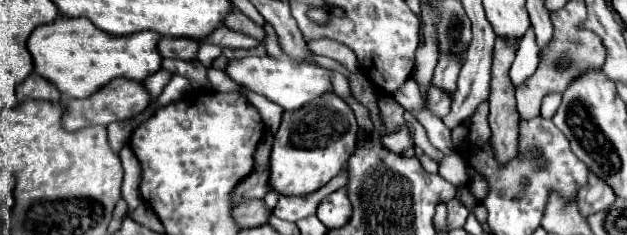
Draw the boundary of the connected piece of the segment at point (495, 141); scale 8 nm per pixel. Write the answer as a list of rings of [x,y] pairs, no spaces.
[[[496,39],[494,45],[494,61],[492,61],[492,81],[490,81],[490,115],[488,115],[488,123],[492,129],[492,145],[496,151],[496,157],[500,161],[508,161],[516,155],[516,139],[518,139],[518,123],[520,123],[520,115],[516,111],[516,99],[514,99],[514,91],[516,87],[512,85],[510,79],[510,65],[514,61],[518,45],[516,43],[506,43],[506,39]]]

